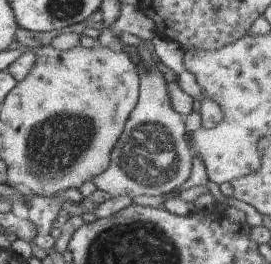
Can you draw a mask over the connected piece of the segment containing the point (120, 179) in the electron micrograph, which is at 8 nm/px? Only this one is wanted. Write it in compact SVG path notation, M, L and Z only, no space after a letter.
M139 61L136 72L139 77L137 103L129 111L117 143L113 144L107 169L91 179L96 189L111 197L165 194L180 187L190 174L191 155L185 141L184 117L170 105L167 81L156 65L153 71L147 71Z

